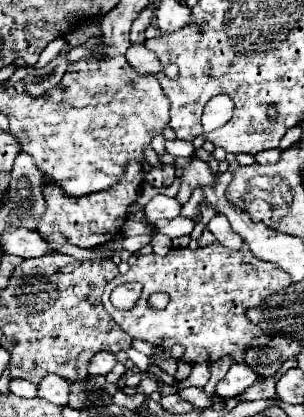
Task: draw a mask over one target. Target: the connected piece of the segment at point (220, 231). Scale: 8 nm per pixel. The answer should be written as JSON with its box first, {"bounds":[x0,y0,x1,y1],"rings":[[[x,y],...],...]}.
{"bounds":[206,215,244,249],"rings":[[[214,215],[214,219],[210,219],[210,223],[208,223],[206,227],[208,227],[208,229],[216,235],[216,239],[218,239],[224,247],[228,247],[228,249],[240,249],[242,243],[244,243],[244,239],[230,229],[230,223],[228,223],[228,219],[226,219],[224,215]]]}

